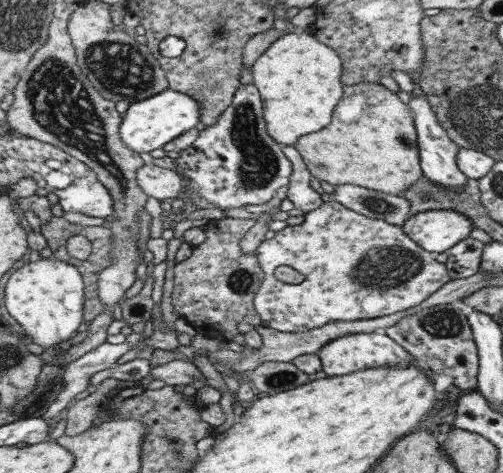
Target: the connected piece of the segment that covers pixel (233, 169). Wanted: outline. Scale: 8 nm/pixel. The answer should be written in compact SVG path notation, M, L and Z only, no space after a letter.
M253 84L240 85L234 92L229 106L220 112L215 124L199 131L197 138L178 154L175 162L181 168L181 174L185 176L186 181L184 188L187 192L183 194L188 194L189 197L199 196L212 208L219 208L221 211L267 202L276 193L277 188L288 184L292 171L290 162L283 154L282 145L278 145L267 134L262 117L262 102Z

